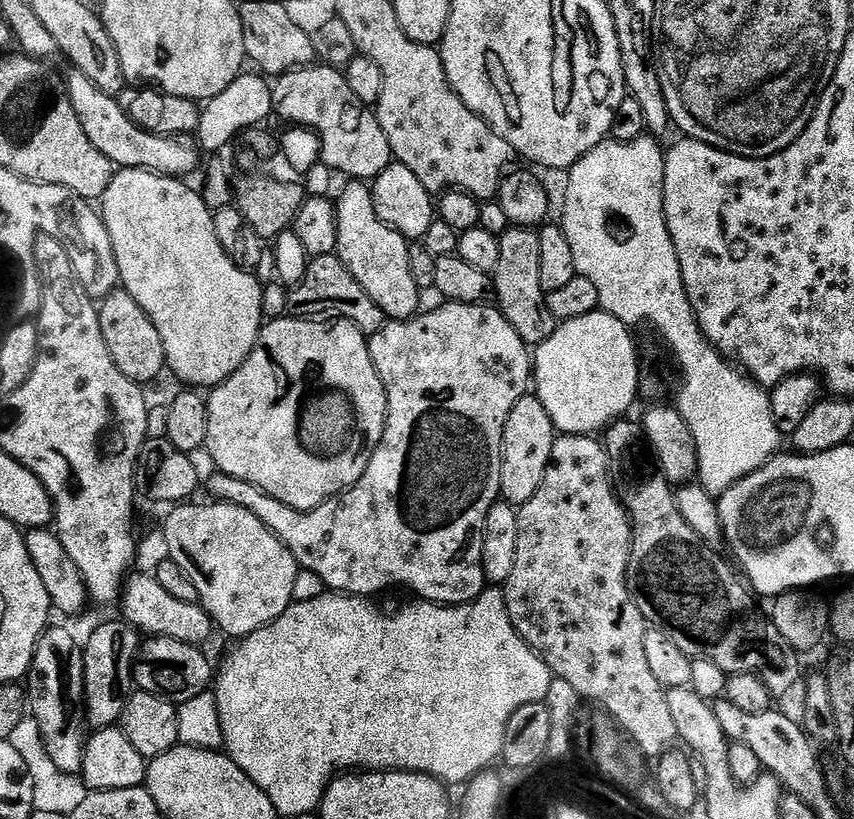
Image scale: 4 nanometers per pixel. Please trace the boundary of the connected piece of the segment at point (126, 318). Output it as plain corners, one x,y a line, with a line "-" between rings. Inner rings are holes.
115,290
103,300
99,301
100,325
102,326
102,338
106,338
106,350
110,350
110,358
126,378
130,378
135,384
148,386
151,380
160,376
160,371
165,371
164,347
162,338
150,322
146,310
134,302
132,295
123,290

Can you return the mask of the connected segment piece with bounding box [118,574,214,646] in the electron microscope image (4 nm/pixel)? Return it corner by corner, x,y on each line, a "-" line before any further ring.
152,574
129,575
120,593
118,608
124,611
123,619
131,624
137,633
147,634
149,637
165,636
178,642
200,646
203,645
203,640
214,632
214,625
205,608
201,608
199,603
191,604
182,602
182,598
174,598
174,594
169,594
162,590
162,586
158,586
155,575

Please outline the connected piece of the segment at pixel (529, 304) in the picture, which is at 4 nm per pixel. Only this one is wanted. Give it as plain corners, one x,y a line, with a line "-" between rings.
509,226
498,236
498,262
494,273
494,300
501,314
518,330
518,338
522,338
525,344
535,346
541,344
555,330
557,321
552,319
548,312
546,293
542,286
542,278
538,278
538,238
531,227

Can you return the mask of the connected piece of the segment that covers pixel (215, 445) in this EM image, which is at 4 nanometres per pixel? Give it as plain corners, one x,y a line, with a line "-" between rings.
285,314
279,319
269,319
267,323
263,325
258,334
258,338
254,342
254,346
250,350
250,354
242,362
240,369
235,372
233,376
227,376
222,383
216,385
215,388
211,389
210,395
207,397
208,401
208,421
206,422
206,438
204,439
206,445
206,453
217,464
219,471
226,476
233,476
234,478
242,478
242,482
250,482
254,486
258,486
266,494
270,494
274,498
278,498
278,502
282,502
286,506
290,506
294,510
299,512
309,512
311,508
317,508
322,502
326,502
332,496
339,496
345,488
352,487
353,484
358,483
360,476
364,473
364,467
368,464
368,456
366,453
369,451
371,442
379,441
380,435
384,433
384,426
386,423
386,417
388,414
388,401
390,397
388,395
387,388
384,387
383,382
380,380
379,374
376,373
376,367
374,362
370,358
370,350
368,349
368,337
363,332
358,330
358,326
354,326
354,322
349,320
341,320
339,318
301,318
291,314

